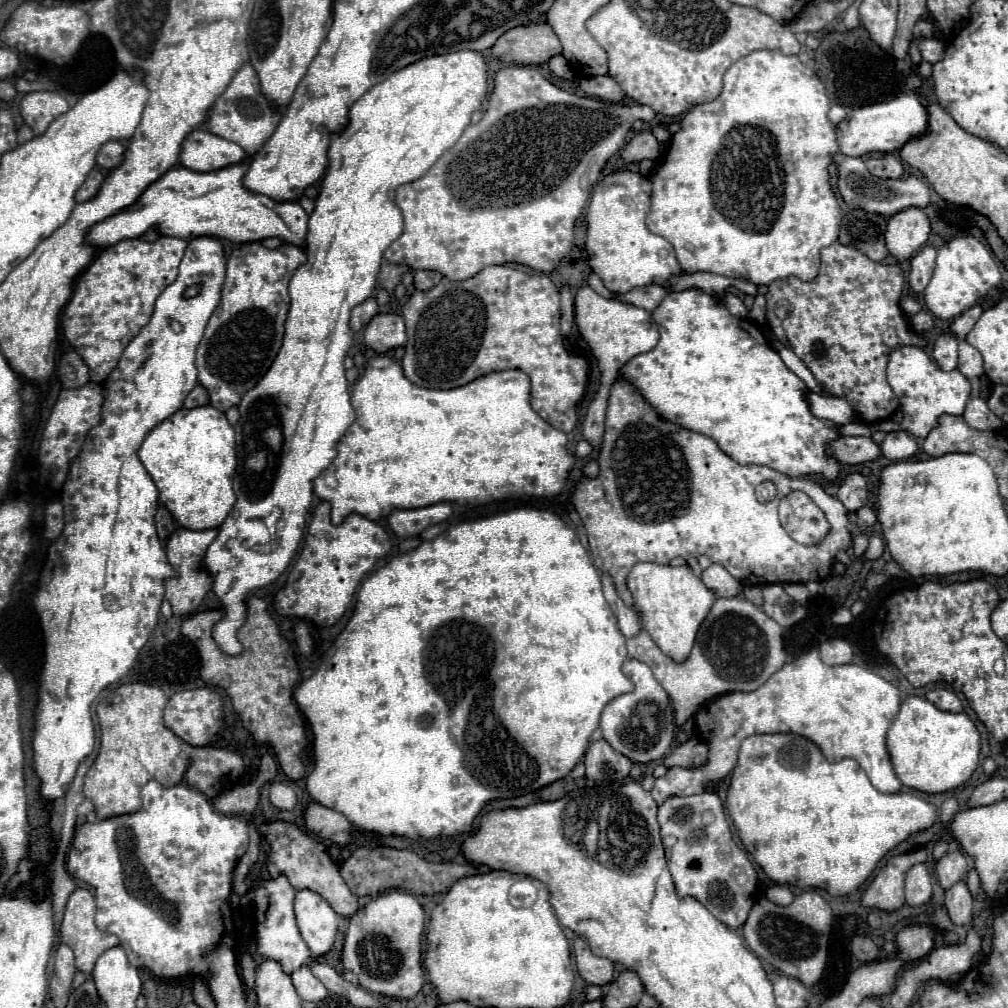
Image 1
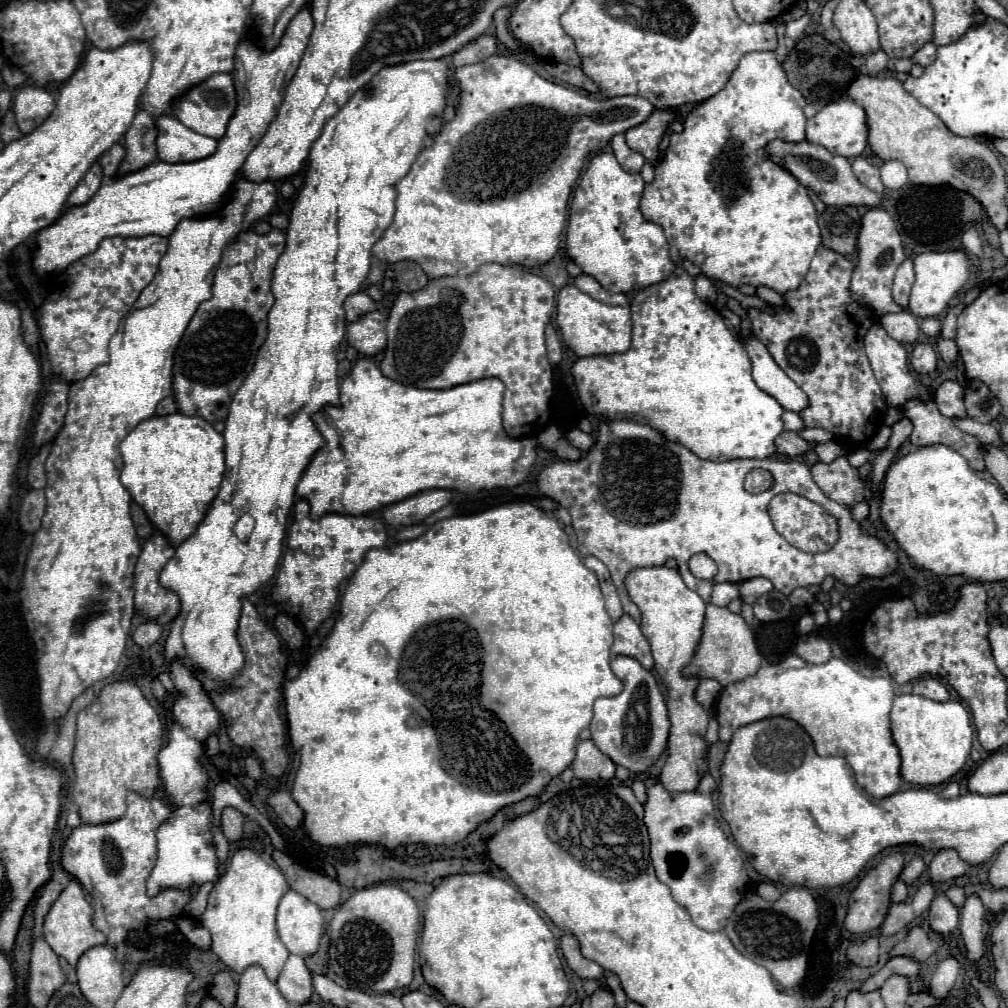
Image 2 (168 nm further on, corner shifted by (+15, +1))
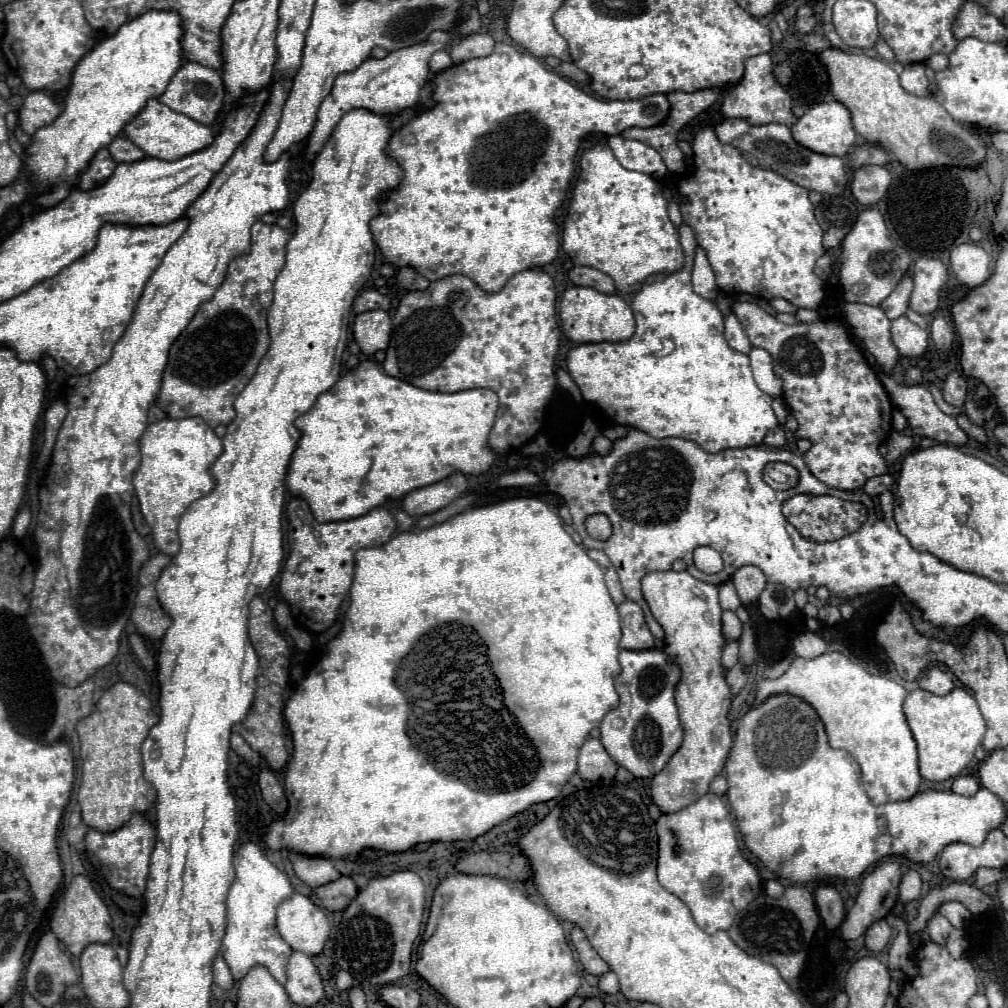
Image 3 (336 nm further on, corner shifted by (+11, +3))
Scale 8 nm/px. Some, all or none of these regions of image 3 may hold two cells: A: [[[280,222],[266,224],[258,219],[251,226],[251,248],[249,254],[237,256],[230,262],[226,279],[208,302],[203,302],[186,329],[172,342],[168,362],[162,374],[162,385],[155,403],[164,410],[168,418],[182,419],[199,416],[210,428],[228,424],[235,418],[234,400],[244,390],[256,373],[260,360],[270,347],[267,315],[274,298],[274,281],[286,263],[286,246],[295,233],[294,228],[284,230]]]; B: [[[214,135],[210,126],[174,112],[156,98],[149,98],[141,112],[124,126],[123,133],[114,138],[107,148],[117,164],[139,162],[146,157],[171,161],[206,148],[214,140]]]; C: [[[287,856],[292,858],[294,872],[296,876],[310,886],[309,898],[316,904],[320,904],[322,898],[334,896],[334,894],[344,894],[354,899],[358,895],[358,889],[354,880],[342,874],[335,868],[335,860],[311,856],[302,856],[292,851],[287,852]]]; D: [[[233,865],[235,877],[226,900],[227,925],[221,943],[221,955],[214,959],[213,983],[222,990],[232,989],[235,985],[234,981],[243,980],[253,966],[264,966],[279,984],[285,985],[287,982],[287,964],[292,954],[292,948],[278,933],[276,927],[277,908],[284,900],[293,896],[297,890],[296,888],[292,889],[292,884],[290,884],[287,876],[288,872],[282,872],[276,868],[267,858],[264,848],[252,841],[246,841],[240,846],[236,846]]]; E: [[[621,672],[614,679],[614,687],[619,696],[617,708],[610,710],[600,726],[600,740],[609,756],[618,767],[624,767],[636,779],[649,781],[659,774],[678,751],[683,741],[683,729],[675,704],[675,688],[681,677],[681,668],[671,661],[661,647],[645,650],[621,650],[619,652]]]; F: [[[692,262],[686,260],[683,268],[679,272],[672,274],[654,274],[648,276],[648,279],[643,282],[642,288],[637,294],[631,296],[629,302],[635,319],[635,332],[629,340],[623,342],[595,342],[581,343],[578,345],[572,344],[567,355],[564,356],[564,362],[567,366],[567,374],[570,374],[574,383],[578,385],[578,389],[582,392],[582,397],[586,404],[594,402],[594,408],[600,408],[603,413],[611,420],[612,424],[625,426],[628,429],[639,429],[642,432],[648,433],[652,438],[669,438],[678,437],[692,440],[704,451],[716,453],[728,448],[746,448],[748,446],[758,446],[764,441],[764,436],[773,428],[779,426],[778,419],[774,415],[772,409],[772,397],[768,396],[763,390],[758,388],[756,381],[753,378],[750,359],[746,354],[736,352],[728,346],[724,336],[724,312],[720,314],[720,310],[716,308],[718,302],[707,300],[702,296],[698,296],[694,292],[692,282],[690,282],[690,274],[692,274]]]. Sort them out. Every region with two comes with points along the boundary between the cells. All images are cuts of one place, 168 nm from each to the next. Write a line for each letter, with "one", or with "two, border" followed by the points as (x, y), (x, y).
A: one
B: two, border (122, 134), (134, 144), (146, 156)
C: two, border (341, 876), (326, 883), (311, 890)
D: two, border (221, 955), (228, 967), (235, 979)
E: one
F: one

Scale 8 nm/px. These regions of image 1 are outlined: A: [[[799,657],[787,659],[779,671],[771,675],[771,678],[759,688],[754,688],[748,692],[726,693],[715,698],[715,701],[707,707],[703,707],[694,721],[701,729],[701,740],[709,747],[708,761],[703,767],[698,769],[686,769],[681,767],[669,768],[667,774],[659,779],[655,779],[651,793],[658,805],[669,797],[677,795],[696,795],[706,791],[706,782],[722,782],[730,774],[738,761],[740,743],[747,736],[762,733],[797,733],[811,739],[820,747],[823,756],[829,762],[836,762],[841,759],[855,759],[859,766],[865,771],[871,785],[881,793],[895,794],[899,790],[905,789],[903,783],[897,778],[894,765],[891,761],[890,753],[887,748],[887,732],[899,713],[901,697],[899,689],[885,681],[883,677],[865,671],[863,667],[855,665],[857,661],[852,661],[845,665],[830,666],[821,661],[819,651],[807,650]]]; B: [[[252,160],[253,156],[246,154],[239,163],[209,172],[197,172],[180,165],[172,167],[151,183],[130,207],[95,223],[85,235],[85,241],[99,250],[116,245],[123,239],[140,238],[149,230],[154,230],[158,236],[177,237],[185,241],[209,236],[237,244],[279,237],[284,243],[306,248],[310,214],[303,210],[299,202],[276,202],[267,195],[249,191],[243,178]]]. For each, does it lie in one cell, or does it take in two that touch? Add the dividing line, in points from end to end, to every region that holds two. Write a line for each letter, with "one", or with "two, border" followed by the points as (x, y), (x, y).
A: one
B: one

